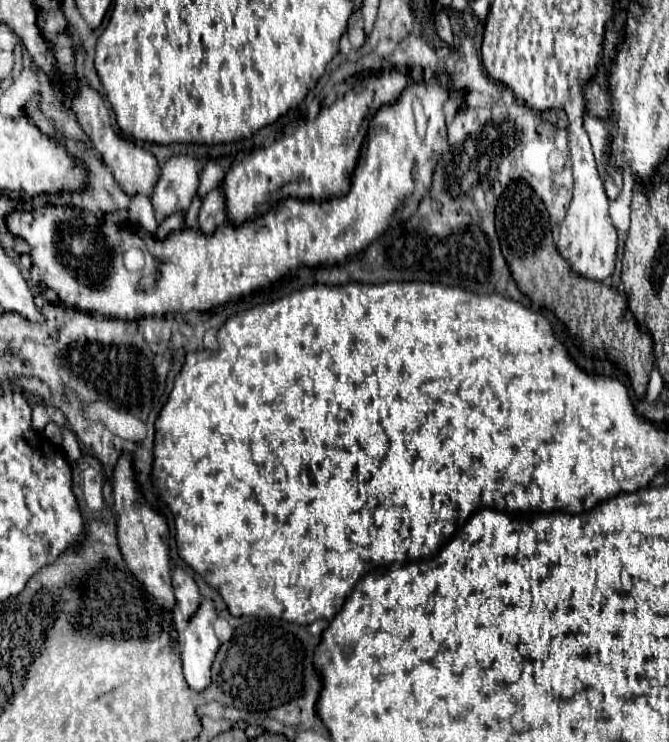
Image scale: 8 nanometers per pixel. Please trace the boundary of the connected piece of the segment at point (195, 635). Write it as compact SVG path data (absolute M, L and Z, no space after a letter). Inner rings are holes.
M202 599L200 609L186 623L178 639L178 645L180 645L178 653L180 653L184 677L188 687L196 693L202 693L212 683L210 667L220 647L220 641L216 639L212 629L214 619L216 619L216 611L212 601Z

